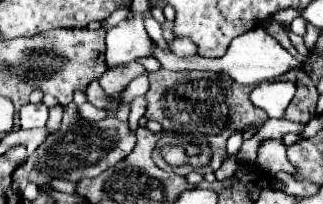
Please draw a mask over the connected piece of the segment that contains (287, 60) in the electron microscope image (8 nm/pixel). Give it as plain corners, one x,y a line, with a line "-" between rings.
257,26
255,30
249,30
247,34
241,34
239,38
235,38
231,42
227,54
217,58
217,60
209,60
209,58
203,58
203,56
178,57
172,52
163,52
157,46
153,50
153,57
161,63
163,69
172,71
213,70
213,72
225,72
235,82
245,84
245,86
255,86
255,84
261,84
261,82
267,82
267,80
277,80
279,76
287,74
291,68
302,66
275,38
271,38
261,26

